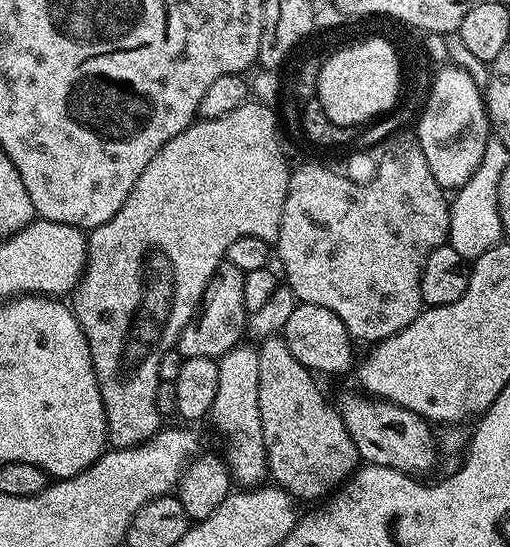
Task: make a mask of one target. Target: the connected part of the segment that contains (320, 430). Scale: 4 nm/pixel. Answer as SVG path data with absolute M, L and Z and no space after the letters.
M279 334L263 338L257 350L262 438L266 447L269 476L277 486L297 500L321 500L341 486L357 470L360 458L355 443L344 427L339 410L335 406L333 408L322 396L311 370L303 367L292 355L286 341Z

